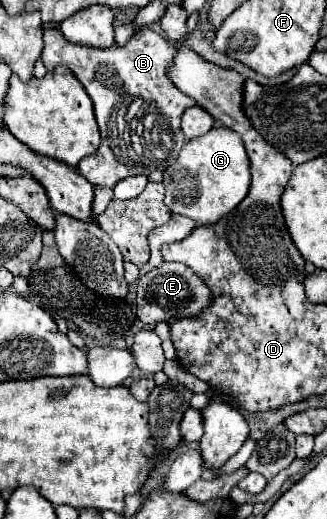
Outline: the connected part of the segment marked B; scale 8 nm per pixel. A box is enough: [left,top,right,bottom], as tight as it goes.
[41,28,195,188]

